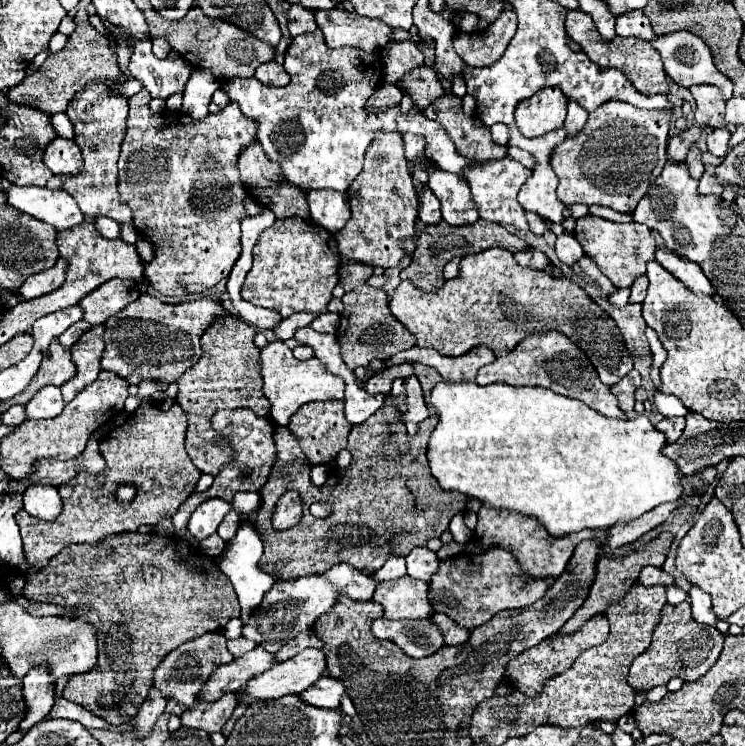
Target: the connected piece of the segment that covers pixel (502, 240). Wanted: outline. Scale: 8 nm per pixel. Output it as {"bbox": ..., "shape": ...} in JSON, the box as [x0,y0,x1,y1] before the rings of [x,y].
{"bbox":[400,220,528,292],"shape":[[[444,220],[434,224],[434,226],[424,226],[424,230],[418,236],[418,246],[412,254],[412,262],[408,268],[404,268],[400,272],[402,280],[412,280],[414,284],[418,284],[420,288],[424,288],[426,292],[434,292],[444,284],[444,276],[442,276],[442,268],[446,262],[450,262],[456,256],[466,256],[466,254],[478,254],[484,252],[492,246],[498,248],[506,248],[512,254],[524,250],[528,244],[524,240],[520,240],[518,236],[514,236],[512,232],[508,232],[502,224],[496,222],[486,222],[486,220],[478,220],[476,224],[470,226],[450,226]]]}

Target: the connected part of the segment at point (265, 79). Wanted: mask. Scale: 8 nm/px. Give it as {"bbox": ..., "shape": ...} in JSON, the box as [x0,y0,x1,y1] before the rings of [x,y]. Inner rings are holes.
{"bbox":[254,60,290,88],"shape":[[[274,60],[258,66],[254,78],[260,80],[262,84],[266,84],[266,86],[276,86],[276,88],[286,86],[286,84],[290,82],[290,76],[284,72],[282,64],[278,64],[278,62],[274,62]]]}

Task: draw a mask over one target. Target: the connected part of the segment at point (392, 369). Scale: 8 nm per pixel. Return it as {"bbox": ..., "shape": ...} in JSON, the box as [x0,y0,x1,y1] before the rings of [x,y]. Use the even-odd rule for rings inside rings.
{"bbox":[366,363,414,394],"shape":[[[410,363],[388,366],[388,368],[372,374],[372,378],[366,380],[366,392],[370,392],[370,394],[388,394],[390,388],[392,388],[392,382],[396,378],[408,378],[412,374],[414,374],[414,371]]]}

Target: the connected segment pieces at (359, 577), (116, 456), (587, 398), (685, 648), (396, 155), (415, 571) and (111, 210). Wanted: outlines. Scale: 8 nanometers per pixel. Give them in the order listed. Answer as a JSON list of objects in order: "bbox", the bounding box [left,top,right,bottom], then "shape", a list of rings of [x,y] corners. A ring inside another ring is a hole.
[{"bbox":[242,564,376,652],"shape":[[[336,564],[324,574],[302,576],[288,582],[276,582],[270,588],[270,592],[264,596],[262,604],[254,610],[250,622],[242,628],[242,636],[258,642],[268,652],[278,652],[290,640],[290,636],[296,638],[300,632],[310,630],[316,618],[332,610],[332,606],[338,602],[340,596],[348,596],[358,602],[368,602],[372,600],[374,590],[376,590],[376,580],[372,578],[372,574],[356,570],[350,564]]]},{"bbox":[16,380,200,566],"shape":[[[142,380],[138,384],[140,406],[128,422],[114,428],[100,442],[100,452],[108,464],[106,472],[98,476],[78,474],[58,488],[64,508],[56,520],[46,522],[30,516],[26,510],[16,514],[28,566],[46,566],[48,560],[68,544],[100,544],[108,536],[136,530],[142,524],[154,526],[164,518],[172,518],[178,506],[194,492],[200,472],[184,448],[186,416],[178,402],[174,402],[170,410],[164,410],[162,404],[152,398],[160,390],[162,384],[156,380]],[[120,484],[136,486],[136,498],[132,502],[122,504],[116,500],[116,488]]]},{"bbox":[476,330,624,418],"shape":[[[556,330],[526,336],[516,344],[516,348],[510,354],[506,354],[504,358],[496,358],[492,364],[480,368],[476,382],[482,386],[496,384],[496,382],[510,384],[510,386],[542,386],[556,394],[576,398],[588,404],[590,408],[594,408],[596,412],[600,412],[602,416],[614,416],[614,418],[624,416],[622,410],[618,408],[618,400],[612,396],[610,388],[600,382],[586,354]]]},{"bbox":[628,602,724,690],"shape":[[[682,602],[678,606],[666,604],[662,608],[662,620],[654,628],[650,648],[632,662],[632,668],[628,674],[628,684],[634,690],[652,688],[652,686],[668,684],[674,676],[682,678],[684,682],[696,682],[718,660],[722,646],[724,646],[724,634],[718,632],[714,626],[698,624],[690,616],[690,604],[688,602]]]},{"bbox":[336,132,418,268],"shape":[[[378,132],[370,146],[366,148],[364,168],[346,192],[352,218],[336,234],[338,252],[350,260],[394,268],[406,256],[402,240],[412,238],[418,222],[418,198],[408,170],[408,160],[404,156],[402,134],[400,132]]]},{"bbox":[406,548,440,583],"shape":[[[414,548],[406,556],[406,566],[408,566],[408,574],[412,578],[418,578],[418,580],[424,580],[424,582],[429,583],[432,575],[438,572],[440,560],[428,548]]]},{"bbox":[60,80,134,226],"shape":[[[120,80],[110,82],[110,84],[90,84],[90,88],[84,88],[80,94],[76,94],[70,100],[70,104],[66,108],[66,116],[82,116],[82,120],[74,122],[74,132],[76,132],[74,142],[78,144],[78,148],[82,152],[84,168],[76,176],[62,174],[60,178],[64,182],[62,190],[66,190],[70,196],[74,196],[74,200],[78,202],[84,216],[90,216],[90,218],[108,216],[108,218],[116,220],[118,224],[134,226],[132,210],[128,208],[128,204],[124,204],[120,200],[120,192],[118,192],[116,162],[118,162],[122,138],[126,134],[126,116],[128,116],[126,102],[128,102],[128,98],[120,96],[112,90],[116,84],[120,84]]]}]

